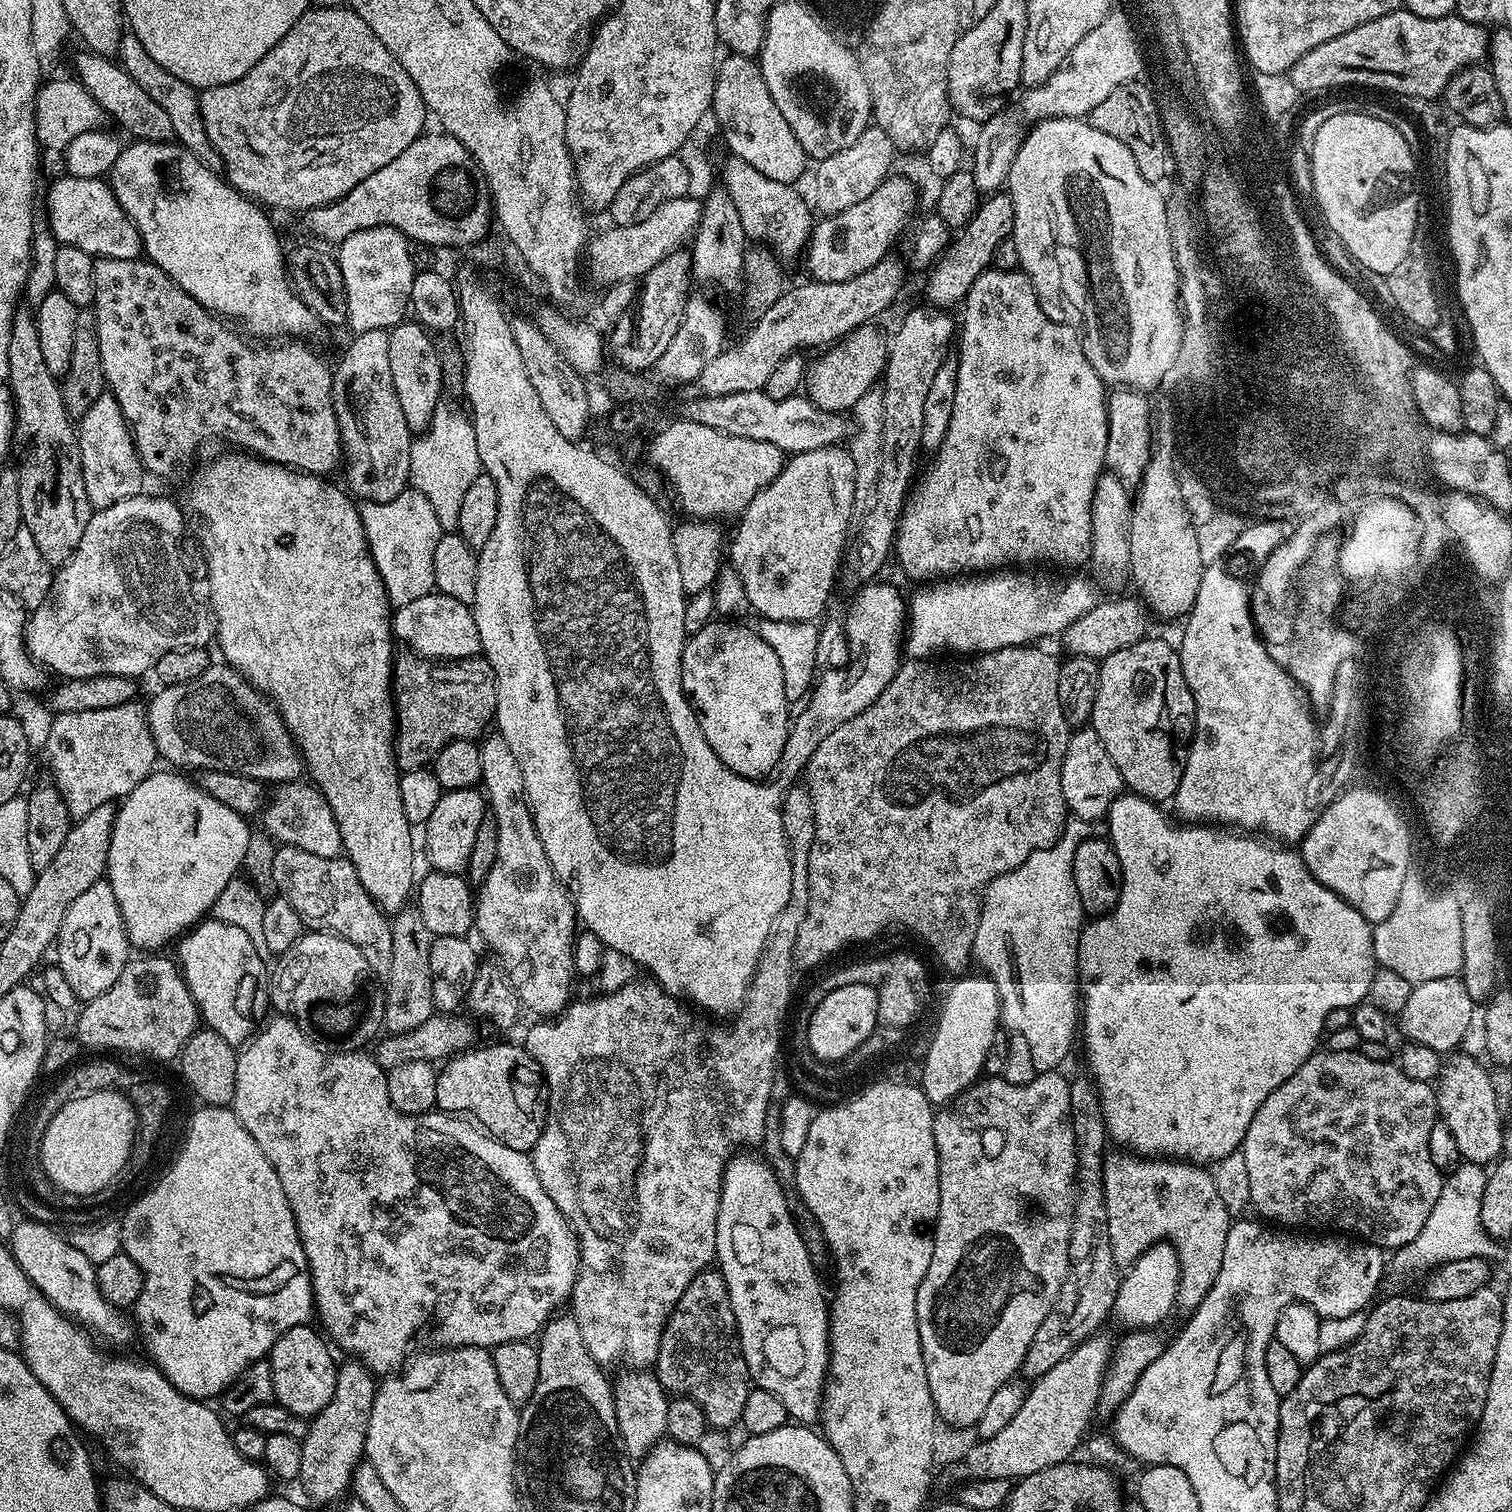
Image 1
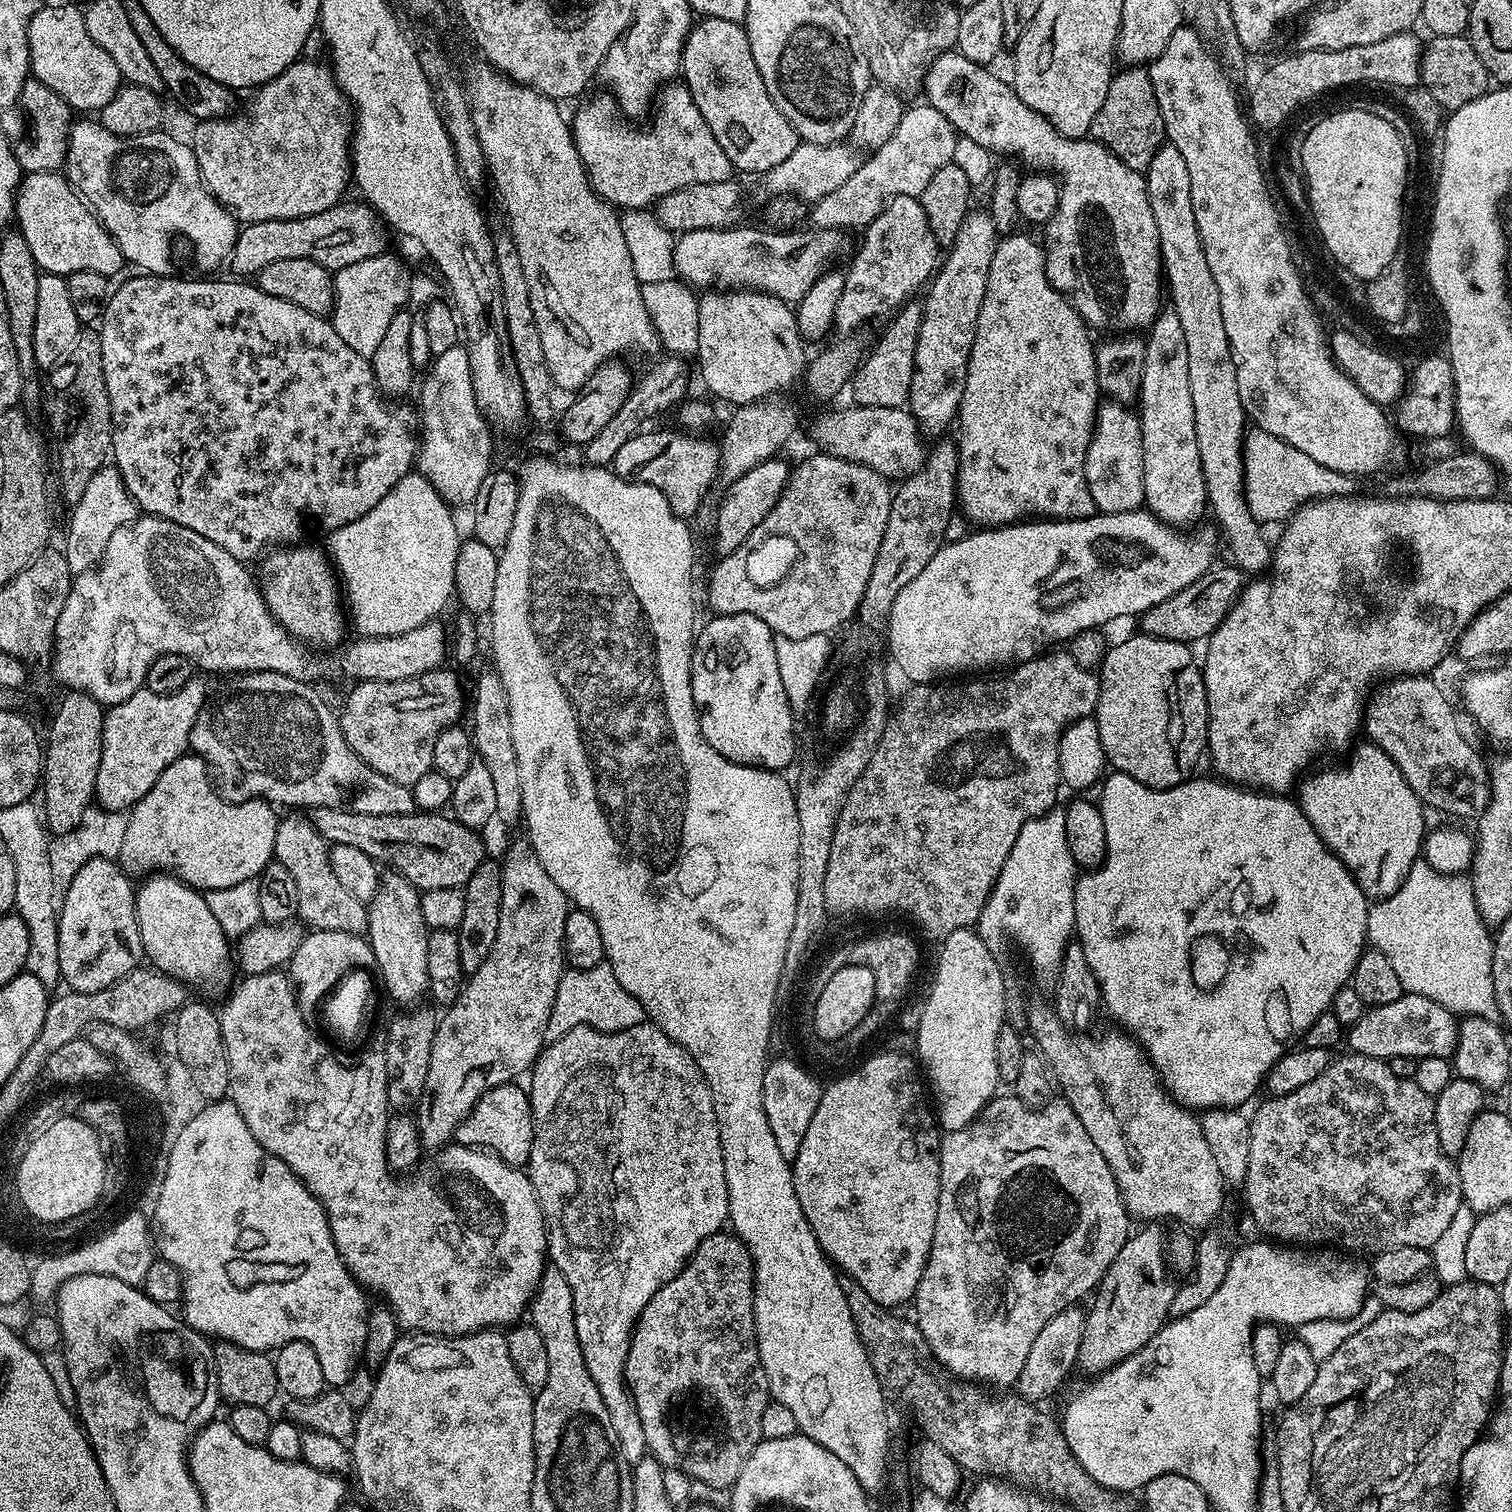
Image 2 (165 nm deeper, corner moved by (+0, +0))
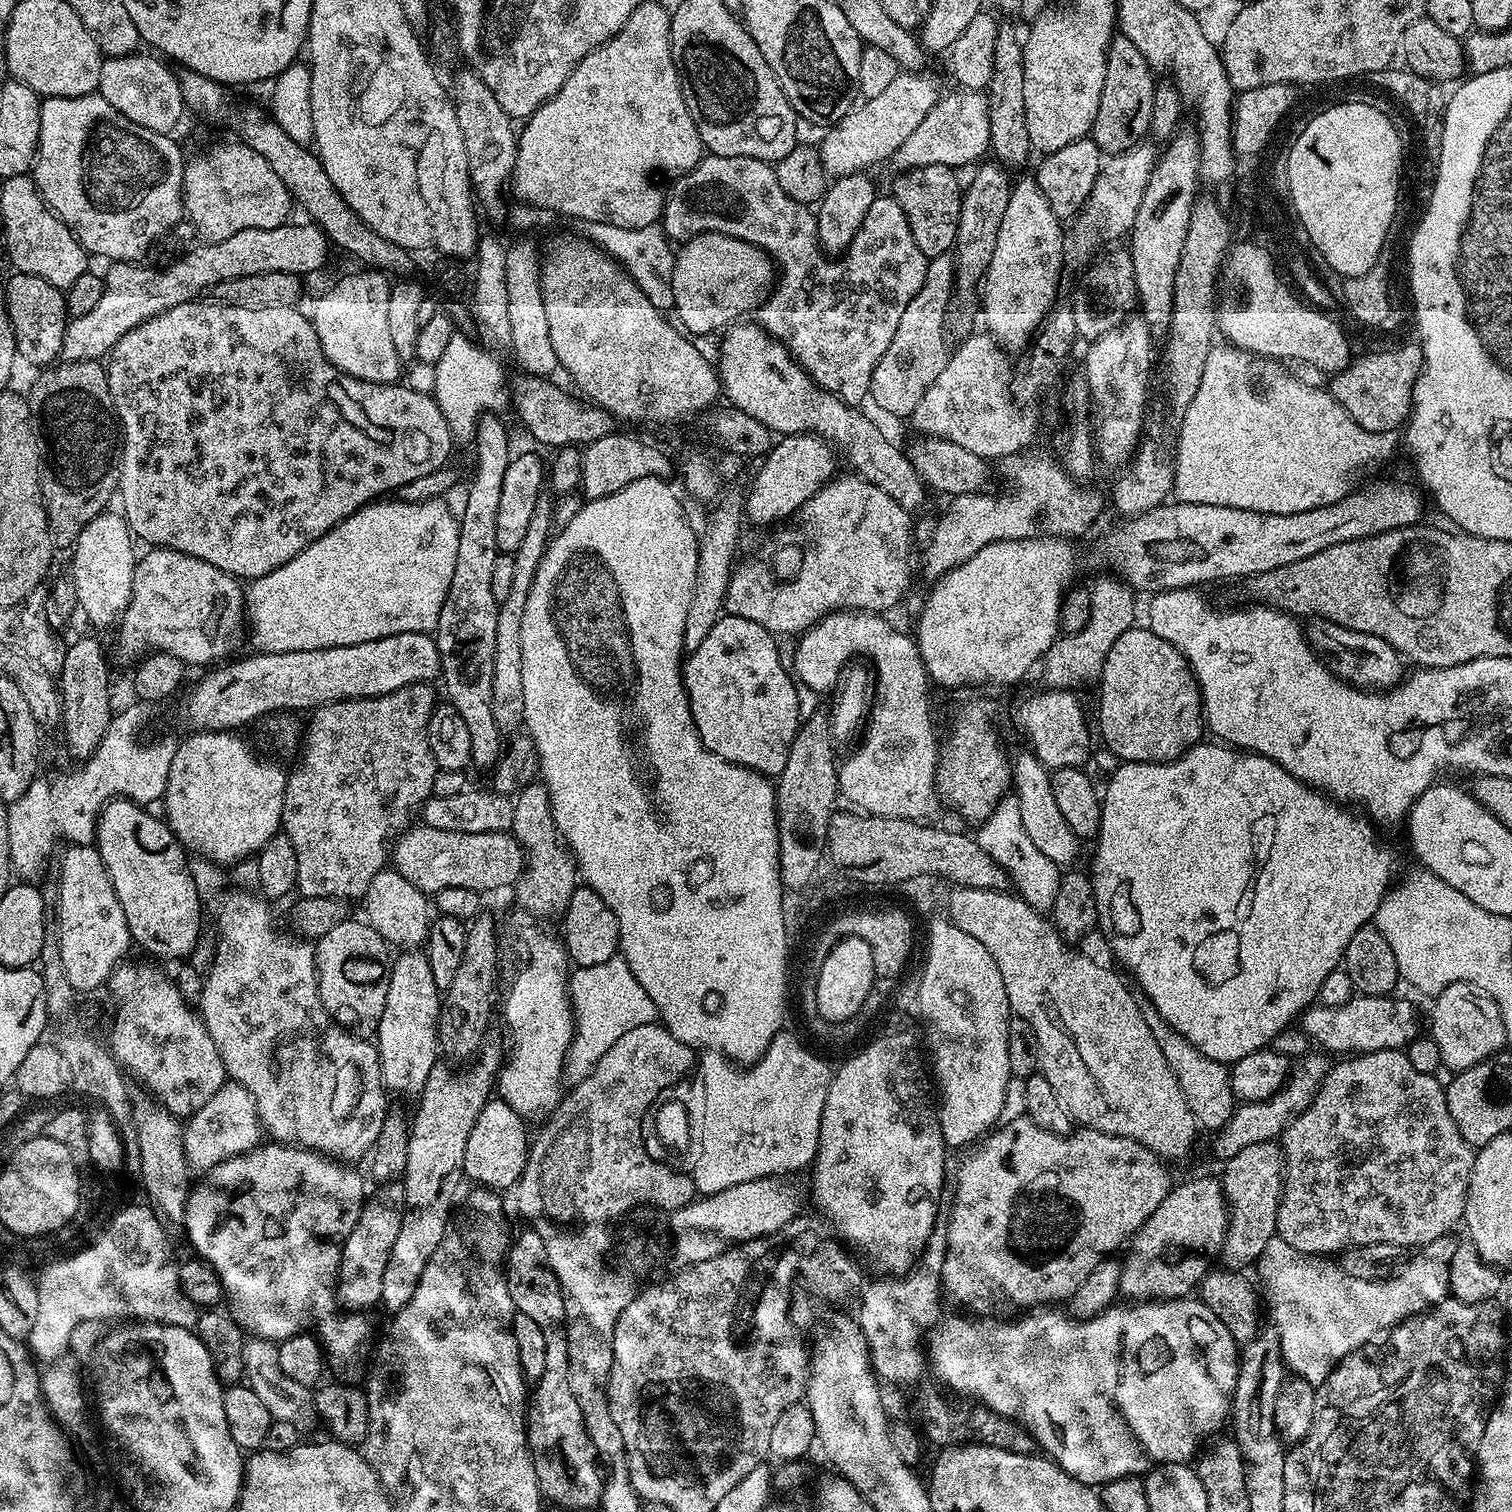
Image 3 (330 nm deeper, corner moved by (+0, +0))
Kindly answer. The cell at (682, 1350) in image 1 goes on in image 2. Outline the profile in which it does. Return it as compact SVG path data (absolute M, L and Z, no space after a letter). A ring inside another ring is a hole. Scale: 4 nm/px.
M721 1230L710 1234L702 1246L685 1263L684 1269L673 1280L666 1282L650 1302L642 1310L642 1314L636 1320L636 1328L632 1332L630 1350L624 1367L624 1379L628 1382L628 1391L632 1394L632 1400L636 1403L636 1413L642 1422L642 1434L646 1434L648 1443L647 1451L657 1462L663 1464L665 1469L677 1468L688 1476L693 1476L700 1484L708 1488L731 1489L732 1483L738 1478L742 1466L746 1466L746 1458L754 1454L762 1439L762 1414L770 1403L768 1391L768 1379L766 1370L760 1361L758 1346L756 1345L756 1323L754 1322L754 1290L756 1282L752 1270L752 1255L747 1246L731 1231Z

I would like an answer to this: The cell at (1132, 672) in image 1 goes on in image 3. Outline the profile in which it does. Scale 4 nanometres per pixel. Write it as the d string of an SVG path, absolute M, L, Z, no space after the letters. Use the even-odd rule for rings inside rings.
M1133 626L1118 638L1118 642L1114 642L1114 646L1110 646L1110 654L1106 654L1104 669L1100 671L1099 688L1100 736L1104 739L1105 746L1117 756L1117 761L1130 764L1170 764L1173 760L1177 760L1179 756L1183 756L1189 748L1201 743L1202 736L1200 736L1200 731L1202 733L1205 731L1206 721L1204 718L1204 705L1200 699L1200 689L1196 686L1196 678L1192 674L1192 669L1188 666L1188 661L1184 658L1184 653L1170 642L1166 642L1166 638L1158 638L1158 634L1154 634L1151 628Z

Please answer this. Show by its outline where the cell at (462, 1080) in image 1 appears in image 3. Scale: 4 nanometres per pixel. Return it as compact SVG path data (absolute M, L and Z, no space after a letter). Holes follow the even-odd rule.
M490 1098L482 1106L478 1118L474 1121L474 1130L470 1130L470 1138L466 1138L466 1154L464 1155L464 1175L477 1185L490 1190L511 1189L520 1183L520 1175L526 1166L526 1158L530 1147L530 1132L525 1117L511 1108L505 1100Z

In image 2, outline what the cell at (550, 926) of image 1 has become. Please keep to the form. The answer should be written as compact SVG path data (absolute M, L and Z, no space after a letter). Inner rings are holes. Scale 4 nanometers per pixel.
M495 670L484 672L476 680L476 697L470 700L470 731L472 741L476 744L476 755L486 762L494 781L494 790L498 797L496 811L499 819L521 819L522 806L522 774L518 774L518 754L514 754L514 738L510 730L510 702L508 689Z

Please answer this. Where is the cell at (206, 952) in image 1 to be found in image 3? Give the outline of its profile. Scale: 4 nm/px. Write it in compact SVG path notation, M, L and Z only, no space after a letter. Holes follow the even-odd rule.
M127 798L109 800L100 812L100 817L96 819L94 847L100 851L108 877L114 886L114 894L122 906L122 914L126 914L126 926L131 943L135 947L137 944L138 947L145 948L149 952L147 955L157 961L180 962L192 956L190 954L200 940L202 895L195 888L194 878L188 869L190 856L184 845L159 815L151 816L148 812L151 811Z

